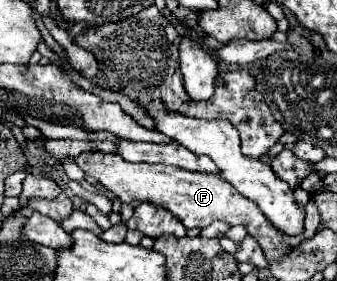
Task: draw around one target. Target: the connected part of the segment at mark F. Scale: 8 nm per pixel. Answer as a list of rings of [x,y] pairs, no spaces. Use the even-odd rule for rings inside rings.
[[[101,151],[81,153],[79,157],[75,157],[75,161],[85,173],[97,177],[103,183],[103,187],[113,191],[123,203],[127,203],[131,207],[137,207],[143,201],[151,201],[155,205],[169,209],[175,217],[179,217],[185,223],[187,229],[193,229],[193,227],[205,229],[215,219],[223,219],[229,225],[245,225],[249,235],[259,241],[259,245],[269,261],[279,259],[281,255],[285,255],[285,251],[291,249],[289,245],[285,245],[281,241],[281,233],[277,233],[269,225],[269,221],[261,213],[261,209],[257,209],[257,205],[253,201],[249,201],[247,197],[237,193],[237,189],[223,177],[213,177],[209,173],[189,173],[185,169],[173,169],[167,165],[129,163],[121,155],[109,155],[109,153],[101,153]]]

